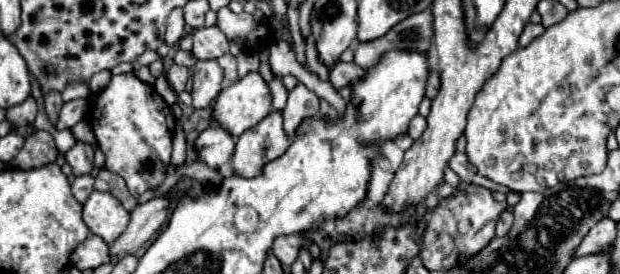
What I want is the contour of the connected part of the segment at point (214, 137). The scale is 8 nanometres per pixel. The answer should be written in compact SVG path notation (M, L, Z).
M221 126L207 128L197 136L195 150L201 162L217 170L231 160L233 150L235 150L235 140Z

